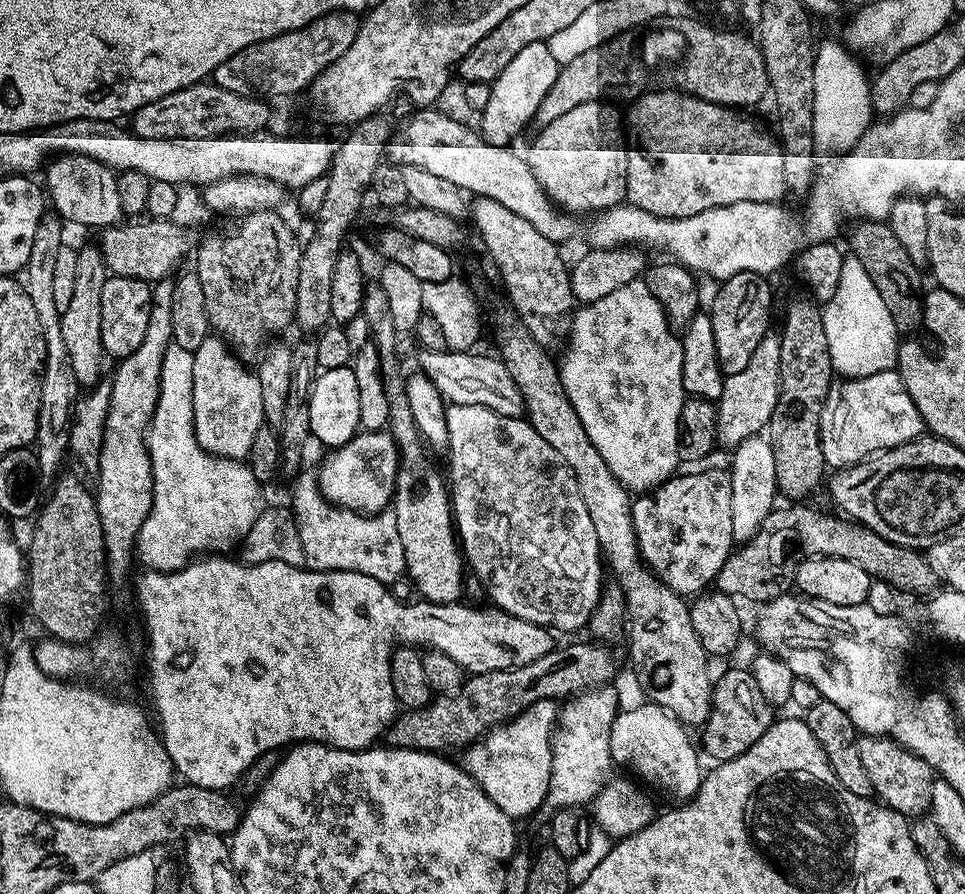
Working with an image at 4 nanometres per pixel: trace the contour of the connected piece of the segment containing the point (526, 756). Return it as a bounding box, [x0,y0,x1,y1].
[462,700,558,818]

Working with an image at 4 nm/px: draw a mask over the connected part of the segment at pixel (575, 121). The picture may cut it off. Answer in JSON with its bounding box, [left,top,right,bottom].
[526,99,628,214]

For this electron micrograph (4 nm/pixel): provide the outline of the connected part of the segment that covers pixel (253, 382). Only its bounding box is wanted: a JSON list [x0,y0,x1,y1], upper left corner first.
[192,334,265,461]

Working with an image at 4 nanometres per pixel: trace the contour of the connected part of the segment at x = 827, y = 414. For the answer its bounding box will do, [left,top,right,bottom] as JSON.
[820,371,924,470]

